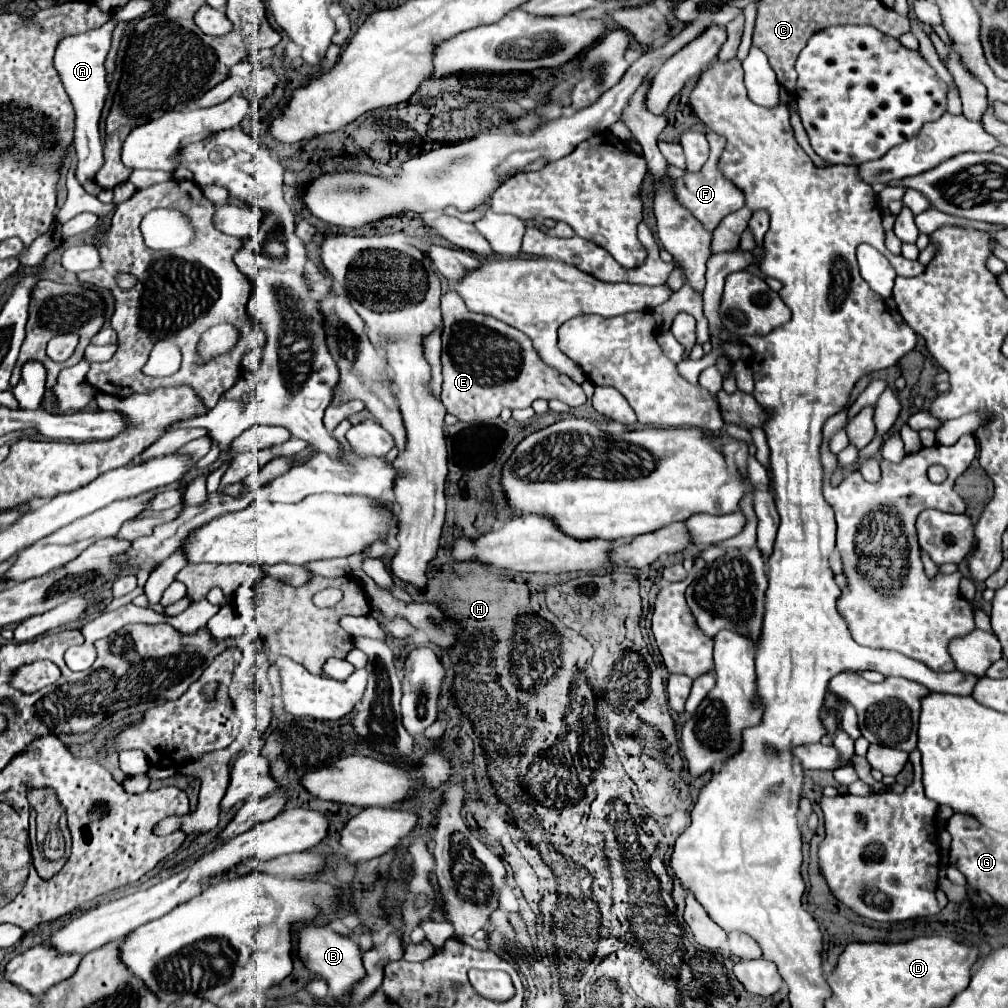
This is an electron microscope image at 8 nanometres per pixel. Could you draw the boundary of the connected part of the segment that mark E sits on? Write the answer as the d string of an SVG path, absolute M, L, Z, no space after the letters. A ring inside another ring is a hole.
M449 290L441 296L443 317L443 392L441 400L447 412L463 422L489 422L501 414L503 408L527 408L533 400L561 400L571 408L585 404L585 394L565 374L541 362L531 346L531 340L517 328L485 314L471 312L463 298Z

